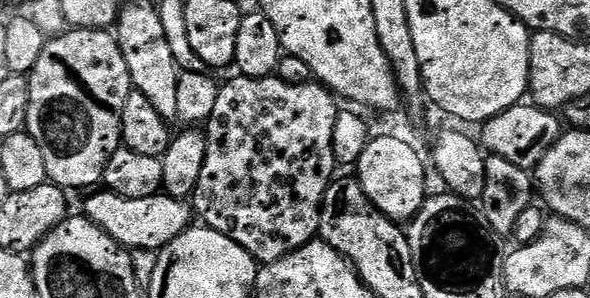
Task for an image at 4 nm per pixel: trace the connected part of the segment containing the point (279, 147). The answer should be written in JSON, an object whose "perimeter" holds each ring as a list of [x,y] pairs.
{"perimeter":[[[234,75],[230,82],[223,84],[218,91],[216,107],[212,111],[210,120],[205,122],[206,154],[204,155],[204,167],[200,171],[200,183],[196,183],[196,191],[192,198],[192,209],[195,214],[202,216],[201,224],[208,229],[220,231],[220,235],[228,235],[244,251],[248,251],[259,263],[269,263],[304,247],[309,241],[319,236],[318,224],[320,223],[320,211],[322,200],[328,191],[331,181],[336,176],[336,162],[332,151],[332,131],[336,131],[336,119],[340,112],[339,102],[335,94],[321,83],[294,84],[282,81],[277,75],[264,78],[248,78]]]}

